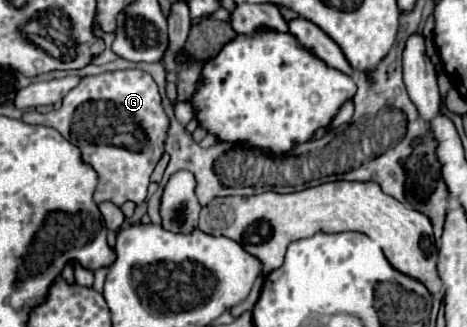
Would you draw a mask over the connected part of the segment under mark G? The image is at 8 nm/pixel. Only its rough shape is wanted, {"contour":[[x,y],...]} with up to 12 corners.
{"contour":[[150,74],[88,76],[28,110],[98,174],[96,204],[144,204],[170,120]]}

